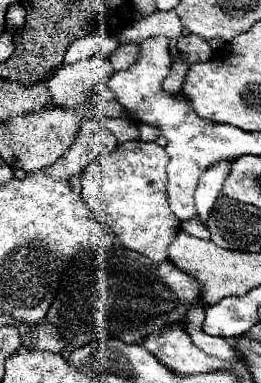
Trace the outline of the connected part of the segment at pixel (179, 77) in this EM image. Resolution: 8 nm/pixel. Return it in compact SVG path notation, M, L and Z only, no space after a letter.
M177 60L171 68L171 74L163 80L163 90L171 92L171 94L181 92L181 86L185 82L185 76L187 76L189 68L191 68L191 64L187 60Z

